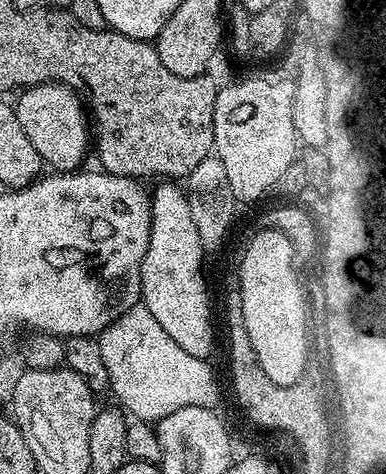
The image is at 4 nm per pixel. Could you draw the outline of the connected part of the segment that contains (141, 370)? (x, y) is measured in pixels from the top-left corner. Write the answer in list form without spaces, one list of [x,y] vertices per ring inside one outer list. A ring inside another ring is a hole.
[[[139,302],[112,322],[97,337],[104,367],[108,369],[109,391],[134,420],[157,422],[172,410],[184,406],[208,408],[217,405],[218,384],[206,360],[188,354],[152,318],[145,304]]]

